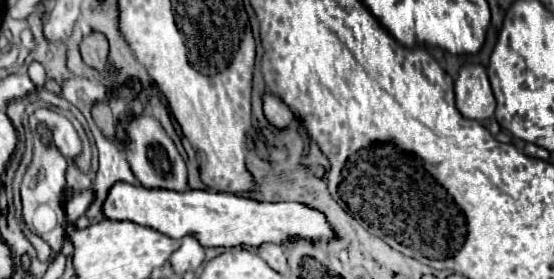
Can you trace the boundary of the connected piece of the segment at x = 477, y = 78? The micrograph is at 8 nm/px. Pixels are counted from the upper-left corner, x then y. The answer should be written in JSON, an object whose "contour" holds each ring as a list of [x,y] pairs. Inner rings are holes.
{"contour":[[[465,65],[455,81],[455,101],[463,117],[483,121],[495,115],[495,97],[483,65]]]}

